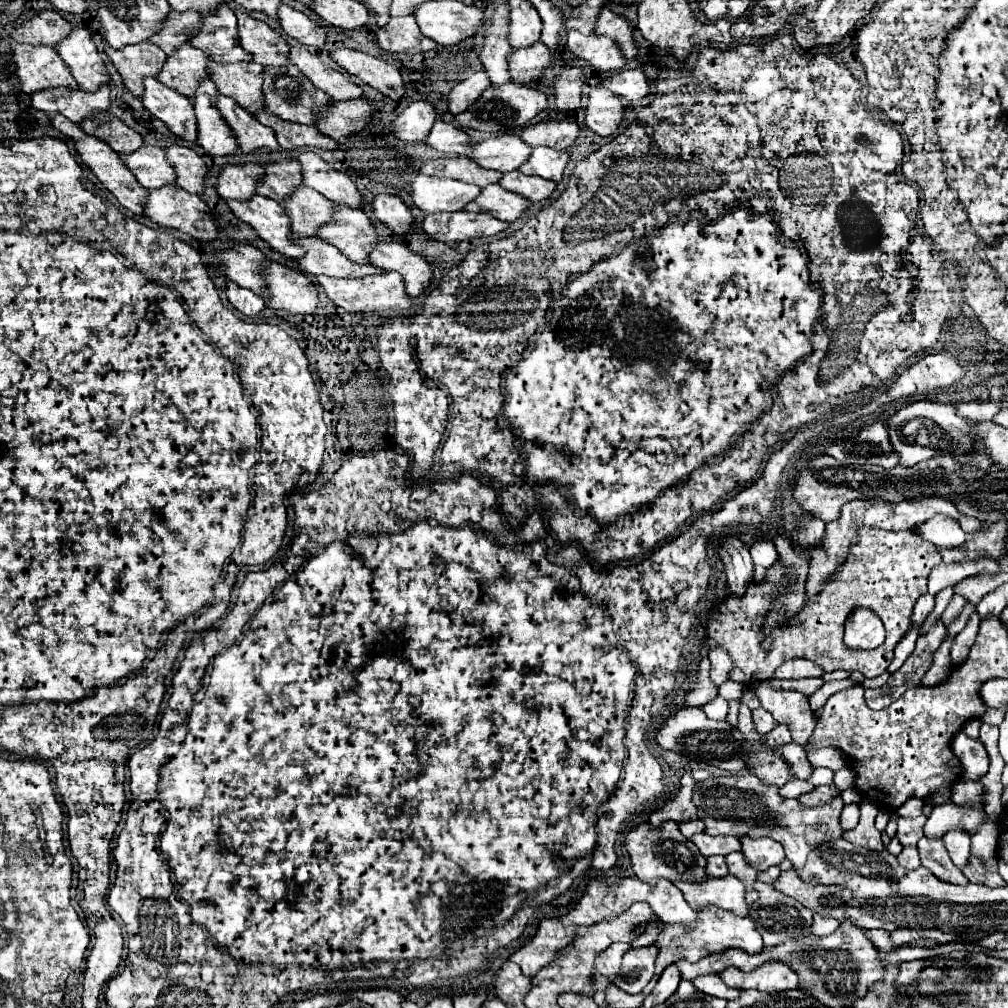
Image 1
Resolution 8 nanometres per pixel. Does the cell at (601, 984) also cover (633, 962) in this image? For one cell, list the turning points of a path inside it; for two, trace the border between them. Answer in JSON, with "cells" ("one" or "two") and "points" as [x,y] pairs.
{"cells":"two","points":[[614,987],[613,982],[617,980],[617,978],[619,978],[621,973],[623,958],[631,948]]}

